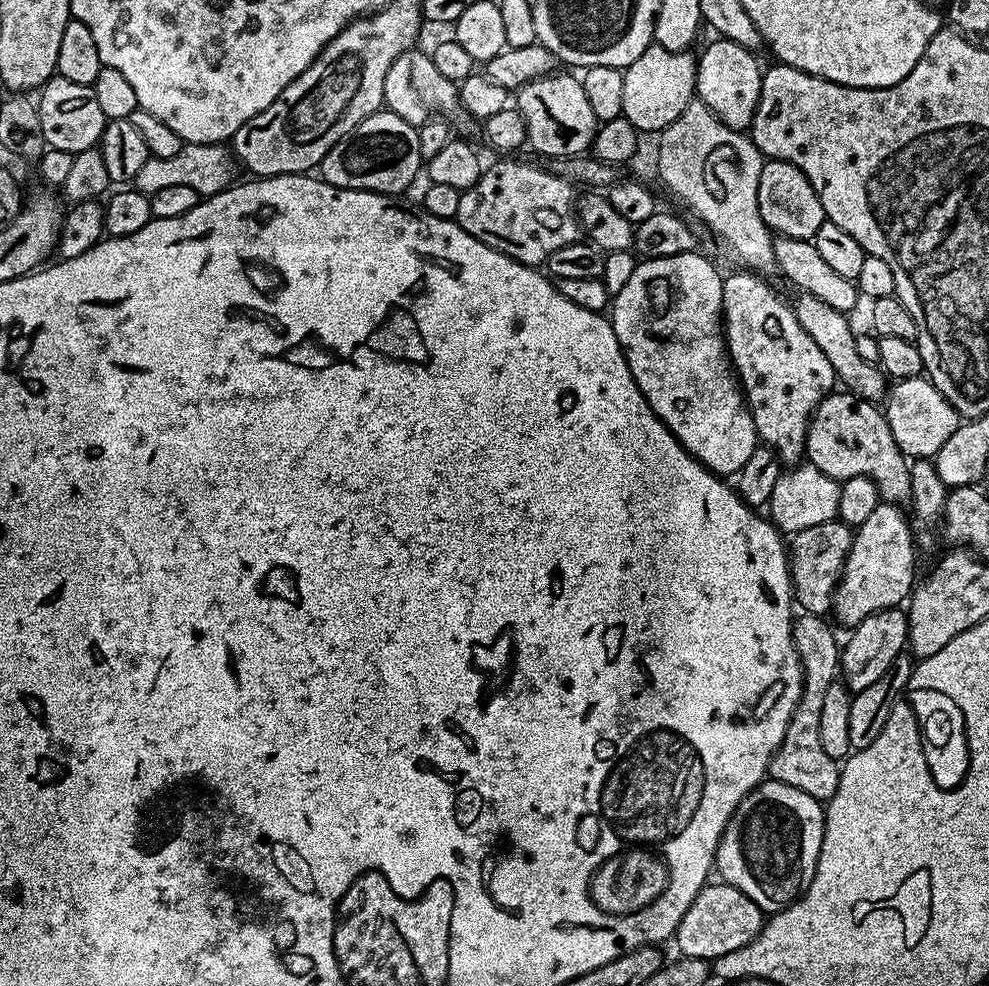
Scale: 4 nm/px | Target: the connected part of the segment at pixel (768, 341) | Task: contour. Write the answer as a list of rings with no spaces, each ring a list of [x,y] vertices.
[[[742,270],[733,276],[725,275],[722,286],[722,328],[726,333],[726,347],[733,369],[739,379],[748,409],[752,412],[756,435],[767,447],[776,451],[781,461],[796,466],[805,459],[808,443],[808,424],[816,407],[833,391],[837,383],[836,372],[826,362],[826,354],[818,350],[814,338],[802,330],[793,305],[788,304],[767,284],[763,275],[752,270]]]

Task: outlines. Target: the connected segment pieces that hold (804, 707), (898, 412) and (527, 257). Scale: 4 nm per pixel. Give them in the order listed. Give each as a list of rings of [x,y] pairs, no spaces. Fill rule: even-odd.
[[[800,614],[794,620],[796,649],[800,652],[800,665],[804,667],[804,689],[800,695],[800,705],[794,710],[786,738],[780,743],[779,750],[772,755],[770,765],[771,779],[786,786],[794,786],[810,798],[826,802],[838,790],[841,765],[826,750],[822,750],[822,741],[818,735],[822,715],[822,698],[826,689],[837,683],[840,672],[841,641],[836,641],[829,621],[823,616]]]
[[[923,375],[905,380],[895,381],[886,393],[886,405],[883,414],[888,420],[890,434],[894,434],[894,442],[909,458],[934,458],[942,445],[949,440],[950,434],[958,430],[962,423],[962,417],[932,385],[931,380]]]
[[[500,158],[497,164],[492,164],[481,171],[478,182],[474,186],[463,189],[458,202],[456,223],[466,230],[478,242],[506,254],[523,264],[533,266],[543,265],[562,246],[570,246],[581,239],[582,229],[578,215],[578,192],[573,181],[566,176],[559,176],[547,167],[539,168],[536,164],[527,164],[516,158]]]

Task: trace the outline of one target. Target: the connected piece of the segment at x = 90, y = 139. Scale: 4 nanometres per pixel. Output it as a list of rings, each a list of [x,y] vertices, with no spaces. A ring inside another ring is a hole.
[[[57,74],[43,84],[38,95],[40,132],[44,135],[47,147],[75,154],[99,145],[106,121],[102,114],[102,106],[98,106],[98,98],[94,98],[91,84],[70,82],[70,78],[62,78]]]

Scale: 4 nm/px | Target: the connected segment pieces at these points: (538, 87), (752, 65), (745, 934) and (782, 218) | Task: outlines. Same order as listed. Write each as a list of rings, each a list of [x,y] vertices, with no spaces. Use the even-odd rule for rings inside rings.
[[[551,74],[538,77],[528,84],[522,85],[514,96],[514,107],[522,114],[526,122],[526,144],[530,149],[541,152],[547,158],[567,158],[587,153],[592,146],[592,140],[596,137],[598,121],[594,110],[590,110],[590,101],[586,99],[586,90],[582,90],[579,79],[572,76],[558,76]]]
[[[716,38],[713,41],[713,44],[704,53],[699,53],[696,62],[696,96],[726,127],[743,133],[745,130],[751,129],[752,119],[758,110],[758,98],[762,94],[762,64],[752,57],[755,56],[753,49],[743,48],[738,46],[738,42],[729,40]]]
[[[709,882],[690,904],[690,910],[676,927],[674,945],[681,957],[689,956],[699,960],[713,961],[730,954],[732,950],[742,950],[764,930],[766,913],[742,890],[723,882]],[[716,883],[716,884],[715,884]]]
[[[765,159],[759,175],[757,200],[762,221],[776,236],[812,240],[826,219],[822,202],[818,202],[818,194],[814,194],[814,186],[810,186],[806,174],[785,160]]]

